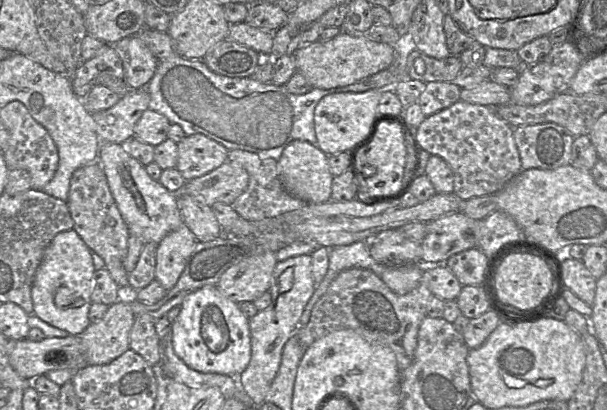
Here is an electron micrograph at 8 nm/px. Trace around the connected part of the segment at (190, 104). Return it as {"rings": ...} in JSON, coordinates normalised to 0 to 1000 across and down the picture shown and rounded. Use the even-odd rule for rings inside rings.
{"rings":[[[667,107],[654,115],[654,144],[634,171],[573,210],[544,217],[516,215],[496,232],[476,227],[470,207],[430,202],[414,188],[390,190],[357,180],[348,173],[333,144],[287,137],[260,151],[257,173],[241,210],[247,232],[245,268],[269,278],[282,300],[298,307],[306,332],[329,324],[362,349],[377,368],[402,366],[422,373],[430,385],[450,385],[458,393],[470,359],[484,341],[506,344],[524,359],[517,310],[517,271],[534,234],[568,224],[596,227],[614,217],[634,220],[649,215],[657,198],[671,190],[667,178],[669,115],[672,112]]]}

